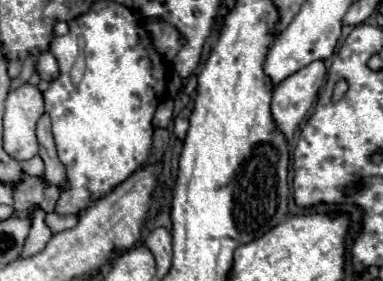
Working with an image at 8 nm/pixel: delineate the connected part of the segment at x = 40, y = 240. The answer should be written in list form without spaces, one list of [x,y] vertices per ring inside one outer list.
[[[38,210],[38,212],[36,212],[36,216],[34,216],[34,220],[32,220],[30,234],[28,234],[26,244],[24,244],[24,250],[22,250],[22,258],[34,256],[38,244],[46,244],[48,238],[52,236],[52,232],[48,230],[48,226],[44,224],[44,216],[46,216],[44,210]]]

